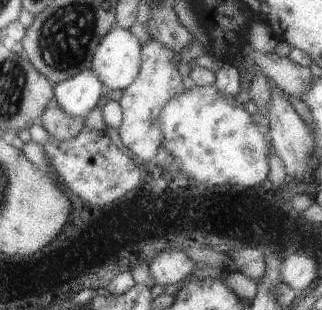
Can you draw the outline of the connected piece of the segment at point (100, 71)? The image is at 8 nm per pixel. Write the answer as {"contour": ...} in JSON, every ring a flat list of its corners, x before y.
{"contour":[[115,25,97,46,92,69,106,90,124,90,136,80,142,45,130,28]]}

